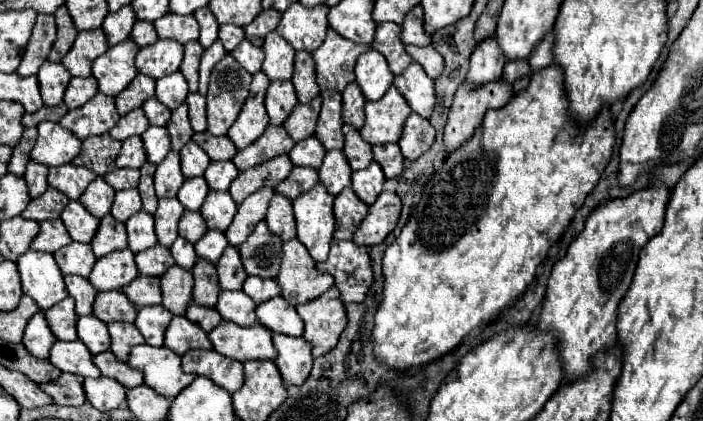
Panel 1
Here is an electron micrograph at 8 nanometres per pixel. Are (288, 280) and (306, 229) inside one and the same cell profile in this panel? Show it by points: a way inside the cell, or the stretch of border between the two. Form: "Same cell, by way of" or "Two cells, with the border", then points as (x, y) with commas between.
Two cells, with the border (297, 237), (305, 245), (305, 248), (307, 248), (309, 254), (311, 254), (313, 260), (315, 260), (316, 263)

